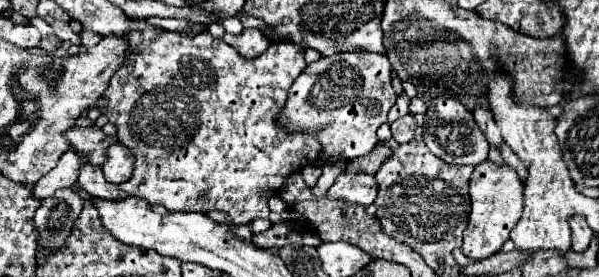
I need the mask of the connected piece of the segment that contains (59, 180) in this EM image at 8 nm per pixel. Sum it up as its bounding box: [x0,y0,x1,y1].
[34,148,86,200]

